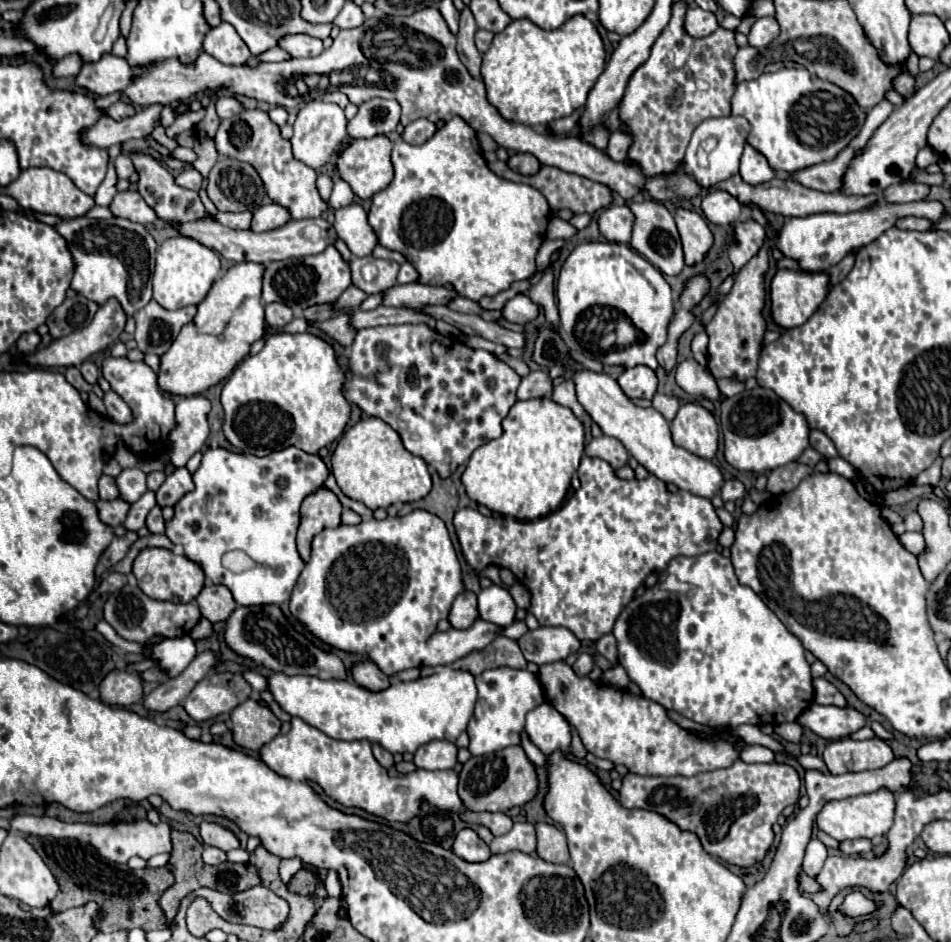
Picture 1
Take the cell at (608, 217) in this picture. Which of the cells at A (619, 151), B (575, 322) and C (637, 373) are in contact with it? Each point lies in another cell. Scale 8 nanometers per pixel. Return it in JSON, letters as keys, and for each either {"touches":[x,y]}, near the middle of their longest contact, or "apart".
{"A":"apart","B":{"touches":[616,241]},"C":"apart"}

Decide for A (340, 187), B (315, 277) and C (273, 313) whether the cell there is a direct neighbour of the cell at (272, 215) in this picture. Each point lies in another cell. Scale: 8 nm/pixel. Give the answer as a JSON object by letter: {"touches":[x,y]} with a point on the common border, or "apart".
{"A":"apart","B":"apart","C":"apart"}

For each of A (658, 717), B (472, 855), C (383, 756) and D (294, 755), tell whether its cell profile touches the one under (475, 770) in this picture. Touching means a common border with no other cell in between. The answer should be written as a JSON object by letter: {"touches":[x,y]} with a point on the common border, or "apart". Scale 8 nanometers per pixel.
{"A":"apart","B":"apart","C":"apart","D":{"touches":[469,809]}}

